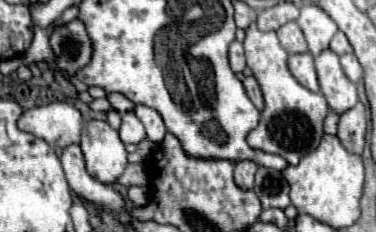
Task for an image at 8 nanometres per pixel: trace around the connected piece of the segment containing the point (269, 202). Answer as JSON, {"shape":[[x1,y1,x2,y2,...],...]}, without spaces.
{"shape":[[258,167,256,183,254,183,252,191,258,195,264,209,268,209,268,207,286,209,290,205,290,197,288,197,290,187,280,171,274,171,268,167]]}

